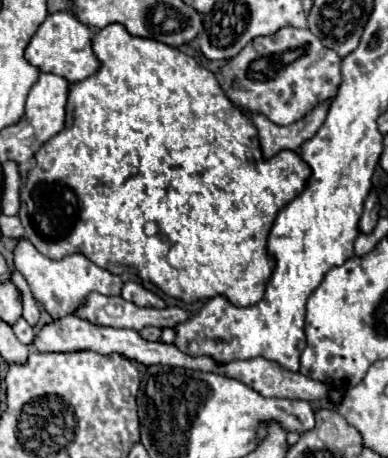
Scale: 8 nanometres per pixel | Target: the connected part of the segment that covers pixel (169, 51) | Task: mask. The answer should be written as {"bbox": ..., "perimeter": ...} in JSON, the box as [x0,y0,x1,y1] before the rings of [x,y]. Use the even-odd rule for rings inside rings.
{"bbox":[20,24,310,306],"perimeter":[[[108,24],[106,28],[100,28],[92,38],[92,50],[100,62],[100,68],[92,76],[70,84],[66,104],[66,126],[44,146],[40,146],[40,150],[34,154],[36,166],[28,172],[26,184],[20,192],[20,220],[24,224],[26,238],[36,246],[36,250],[40,250],[44,256],[52,260],[60,260],[68,254],[80,252],[88,260],[96,262],[96,266],[114,274],[122,274],[130,268],[136,268],[138,276],[148,276],[148,280],[156,284],[164,294],[174,296],[186,304],[206,300],[216,294],[224,294],[236,306],[256,304],[264,296],[264,286],[274,266],[272,258],[266,252],[268,232],[276,214],[304,190],[306,180],[310,176],[310,166],[302,158],[298,158],[296,152],[290,150],[282,150],[274,158],[264,160],[260,154],[254,122],[230,104],[230,100],[218,86],[216,76],[202,68],[192,56],[186,56],[180,50],[150,38],[134,38],[120,24]],[[148,220],[158,224],[158,234],[144,234],[144,224]]]}

